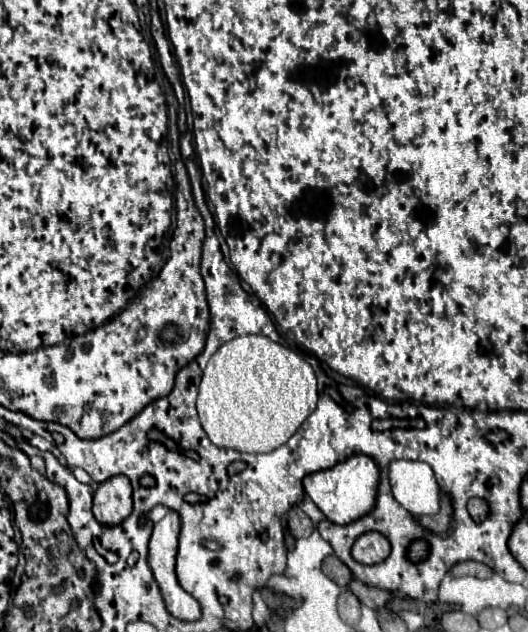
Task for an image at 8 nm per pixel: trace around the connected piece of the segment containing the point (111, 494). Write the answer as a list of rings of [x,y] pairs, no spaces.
[[[123,474],[101,482],[93,494],[93,514],[101,524],[121,524],[133,510],[131,484]]]

